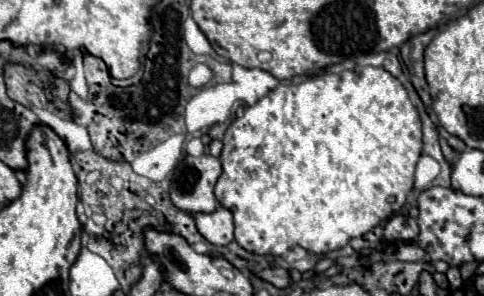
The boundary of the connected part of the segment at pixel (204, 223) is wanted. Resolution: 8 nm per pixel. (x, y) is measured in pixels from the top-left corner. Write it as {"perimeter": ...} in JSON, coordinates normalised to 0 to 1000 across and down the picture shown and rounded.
{"perimeter":[[[450,696],[442,716],[409,716],[401,723],[409,784],[442,831],[467,831],[483,811],[483,764],[479,764],[479,716],[463,696]]]}

